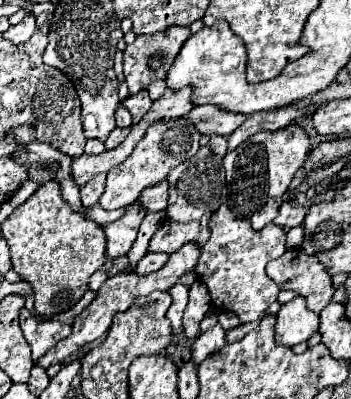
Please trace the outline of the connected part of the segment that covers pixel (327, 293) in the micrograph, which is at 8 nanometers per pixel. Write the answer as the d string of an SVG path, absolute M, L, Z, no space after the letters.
M301 248L287 250L283 256L267 264L267 276L281 288L293 290L307 300L307 308L319 314L333 298L333 282L315 256L307 256Z

